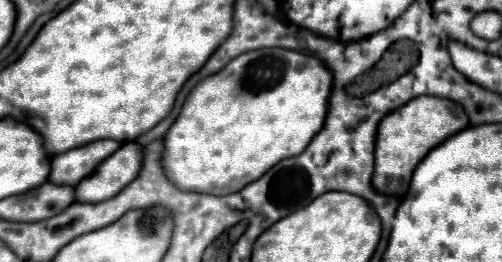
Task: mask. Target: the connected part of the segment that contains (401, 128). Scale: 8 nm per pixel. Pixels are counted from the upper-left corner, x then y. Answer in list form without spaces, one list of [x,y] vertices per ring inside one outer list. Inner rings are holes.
[[[420,95],[400,109],[388,113],[380,127],[378,127],[378,139],[376,139],[376,169],[372,177],[372,185],[384,195],[406,195],[412,173],[416,165],[432,151],[436,145],[440,145],[444,139],[456,135],[458,131],[466,129],[470,125],[468,115],[464,113],[462,105],[452,103],[450,99],[438,99],[432,95]]]

